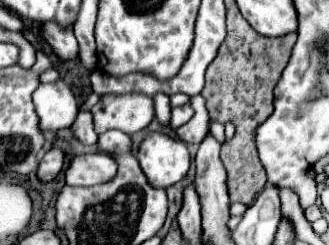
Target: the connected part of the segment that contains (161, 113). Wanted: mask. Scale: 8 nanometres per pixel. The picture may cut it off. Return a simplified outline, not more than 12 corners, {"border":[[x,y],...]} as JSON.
{"border":[[162,92],[154,96],[156,118],[169,124],[171,115],[169,96]]}

